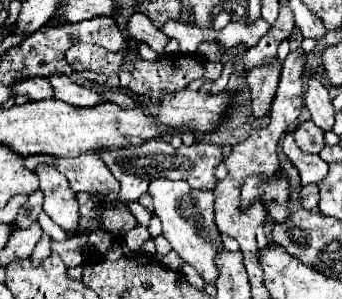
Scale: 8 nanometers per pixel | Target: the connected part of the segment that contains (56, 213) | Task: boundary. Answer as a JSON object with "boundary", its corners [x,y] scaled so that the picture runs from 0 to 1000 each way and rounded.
{"boundary":[[[111,552],[99,572],[117,592],[135,719],[187,773],[222,773],[234,753],[234,686],[193,585],[140,552]]]}

